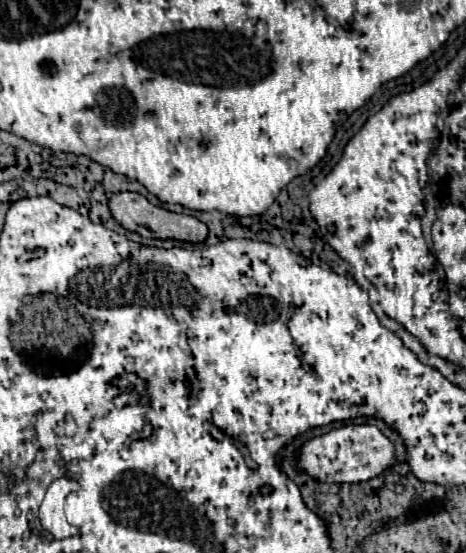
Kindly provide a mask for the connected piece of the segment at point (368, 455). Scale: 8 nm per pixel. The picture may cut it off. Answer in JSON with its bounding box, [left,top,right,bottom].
[299,424,395,484]

